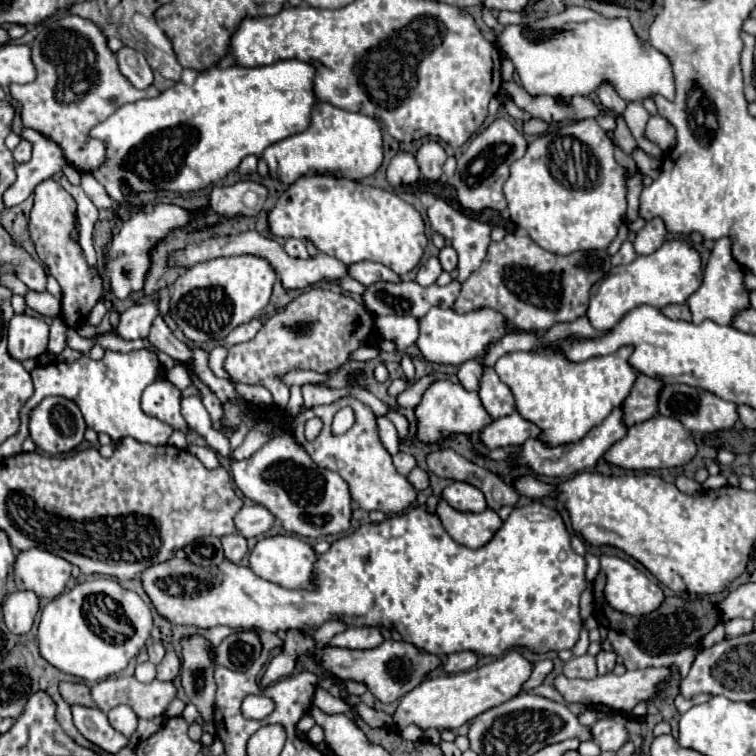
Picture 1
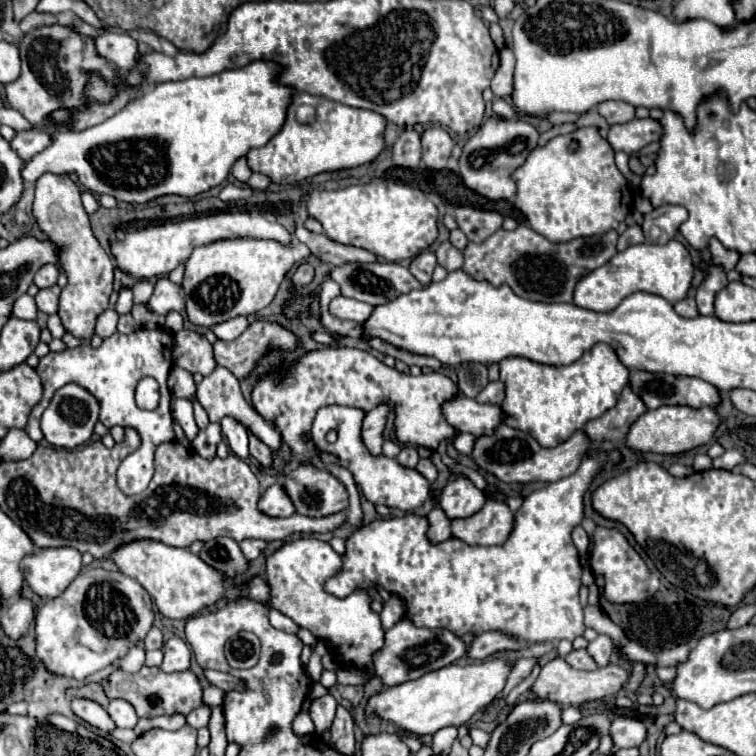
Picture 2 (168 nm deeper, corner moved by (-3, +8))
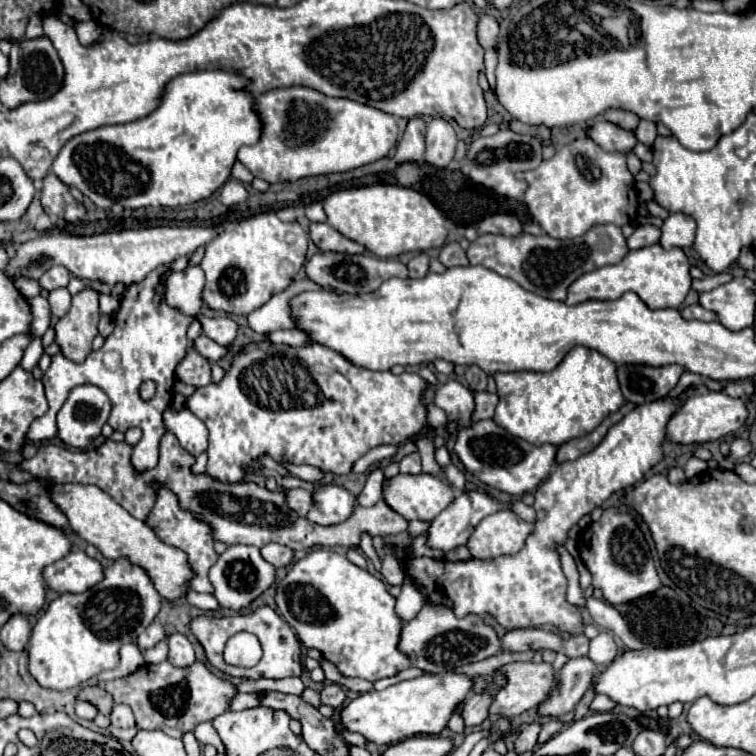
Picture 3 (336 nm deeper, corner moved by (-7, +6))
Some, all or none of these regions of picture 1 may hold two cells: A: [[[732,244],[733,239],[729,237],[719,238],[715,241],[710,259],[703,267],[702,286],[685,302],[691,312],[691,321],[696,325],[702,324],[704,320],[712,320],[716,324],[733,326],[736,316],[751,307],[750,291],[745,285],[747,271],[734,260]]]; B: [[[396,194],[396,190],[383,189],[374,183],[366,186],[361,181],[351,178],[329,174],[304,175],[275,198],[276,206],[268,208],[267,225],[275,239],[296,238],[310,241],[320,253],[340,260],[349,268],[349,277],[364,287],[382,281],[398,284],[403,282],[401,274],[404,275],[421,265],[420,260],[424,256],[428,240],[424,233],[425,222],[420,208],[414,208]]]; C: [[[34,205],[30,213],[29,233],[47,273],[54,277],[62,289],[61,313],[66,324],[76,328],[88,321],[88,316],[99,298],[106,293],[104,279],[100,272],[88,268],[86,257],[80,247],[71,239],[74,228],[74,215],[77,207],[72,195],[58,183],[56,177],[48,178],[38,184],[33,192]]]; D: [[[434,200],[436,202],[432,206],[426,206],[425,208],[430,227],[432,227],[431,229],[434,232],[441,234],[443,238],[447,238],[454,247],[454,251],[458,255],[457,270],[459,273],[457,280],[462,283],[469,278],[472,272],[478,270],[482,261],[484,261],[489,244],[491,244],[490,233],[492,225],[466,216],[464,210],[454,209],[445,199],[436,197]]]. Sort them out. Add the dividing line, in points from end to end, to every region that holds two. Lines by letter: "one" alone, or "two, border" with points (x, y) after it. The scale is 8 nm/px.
A: one
B: two, border (346, 266), (363, 260), (375, 261), (383, 263), (399, 275)
C: one
D: one

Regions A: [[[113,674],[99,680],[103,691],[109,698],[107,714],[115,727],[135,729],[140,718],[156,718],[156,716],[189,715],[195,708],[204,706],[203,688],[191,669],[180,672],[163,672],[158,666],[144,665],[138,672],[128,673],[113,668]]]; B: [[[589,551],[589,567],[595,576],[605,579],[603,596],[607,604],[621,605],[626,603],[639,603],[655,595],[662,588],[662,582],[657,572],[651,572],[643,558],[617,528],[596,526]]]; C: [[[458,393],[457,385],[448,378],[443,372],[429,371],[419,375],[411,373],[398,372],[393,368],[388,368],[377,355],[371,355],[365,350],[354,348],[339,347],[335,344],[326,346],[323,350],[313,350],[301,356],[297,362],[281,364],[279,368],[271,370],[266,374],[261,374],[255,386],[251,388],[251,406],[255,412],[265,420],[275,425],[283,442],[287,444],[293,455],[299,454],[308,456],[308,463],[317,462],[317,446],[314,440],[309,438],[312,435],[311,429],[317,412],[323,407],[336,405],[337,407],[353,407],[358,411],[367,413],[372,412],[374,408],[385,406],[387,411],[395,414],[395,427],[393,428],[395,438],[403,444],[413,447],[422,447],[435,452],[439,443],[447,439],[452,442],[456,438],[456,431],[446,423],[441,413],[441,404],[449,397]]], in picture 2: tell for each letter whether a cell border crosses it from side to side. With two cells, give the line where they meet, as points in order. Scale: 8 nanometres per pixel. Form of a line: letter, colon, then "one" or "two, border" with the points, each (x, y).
A: two, border (110, 700), (113, 698), (124, 699), (134, 709), (139, 718)
B: one
C: one

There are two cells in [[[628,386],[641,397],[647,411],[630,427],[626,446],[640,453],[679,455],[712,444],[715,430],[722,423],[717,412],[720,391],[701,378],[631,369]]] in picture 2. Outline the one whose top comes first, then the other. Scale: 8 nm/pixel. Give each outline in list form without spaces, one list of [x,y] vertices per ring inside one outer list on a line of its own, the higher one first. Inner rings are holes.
[[[631,369],[628,386],[641,397],[648,410],[666,405],[691,408],[717,407],[720,391],[701,378]]]
[[[666,405],[656,408],[656,410],[647,409],[630,427],[626,436],[626,446],[640,453],[679,455],[712,444],[713,434],[721,423],[717,407],[691,408],[684,405]]]

